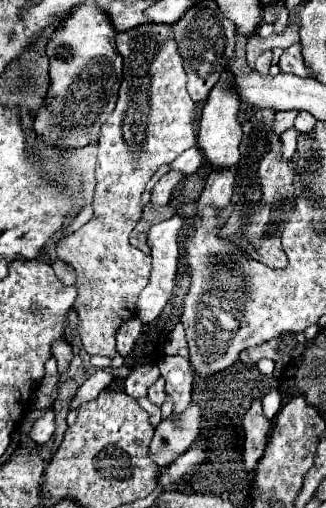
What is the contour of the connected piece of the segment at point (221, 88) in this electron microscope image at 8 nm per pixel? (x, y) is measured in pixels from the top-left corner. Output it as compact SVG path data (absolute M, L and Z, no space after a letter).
M227 67L227 71L221 75L221 81L217 81L217 85L211 89L203 105L201 123L199 123L201 129L199 129L199 139L197 139L197 145L205 153L211 167L215 169L227 169L239 163L239 143L241 143L241 125L237 121L239 105L241 101L237 93L233 93L233 73Z

